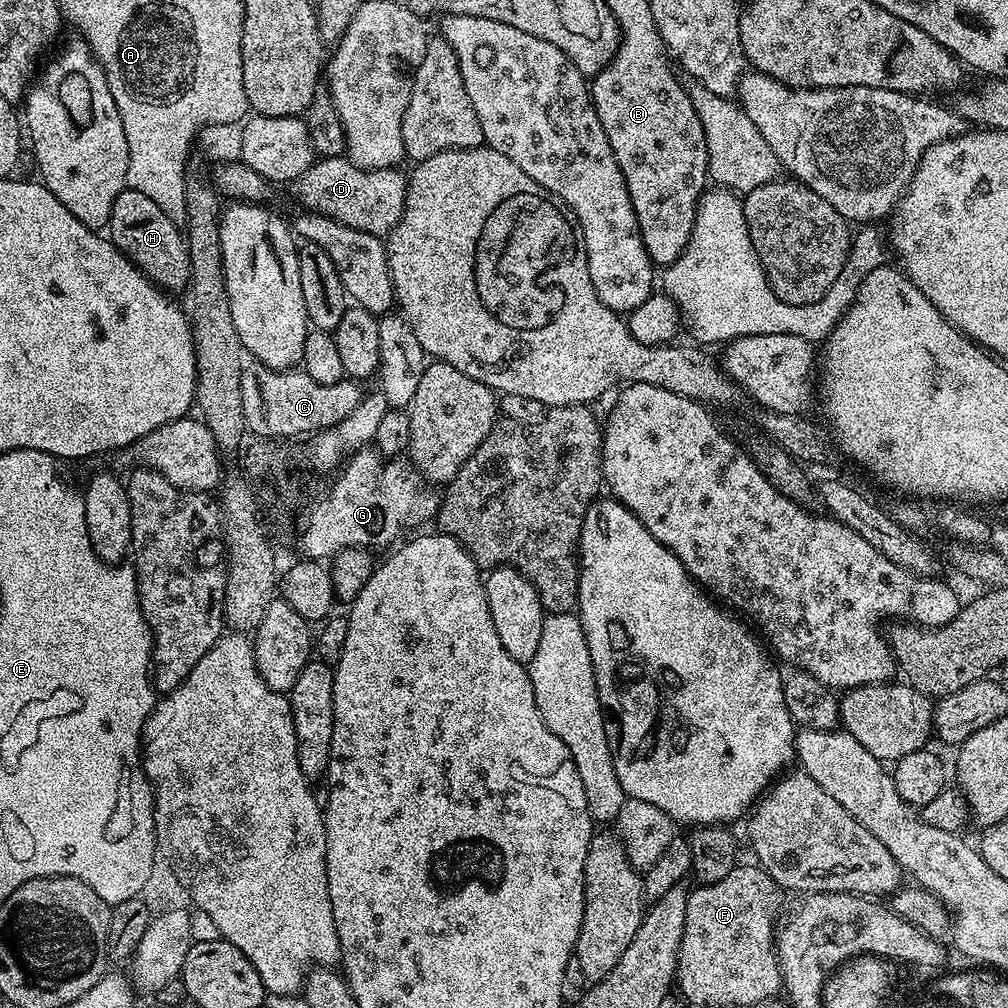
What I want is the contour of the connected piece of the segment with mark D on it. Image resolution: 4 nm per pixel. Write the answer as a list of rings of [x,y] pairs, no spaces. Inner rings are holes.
[[[326,156],[317,159],[294,182],[296,196],[304,203],[309,212],[317,212],[323,216],[334,218],[346,226],[354,226],[354,230],[362,230],[366,234],[374,234],[381,238],[387,237],[393,226],[400,221],[404,213],[404,203],[408,193],[408,176],[400,173],[399,167],[383,168],[382,170],[366,170],[354,166],[344,156]]]

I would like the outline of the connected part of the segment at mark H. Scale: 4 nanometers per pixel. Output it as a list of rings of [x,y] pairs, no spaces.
[[[125,187],[114,202],[106,228],[118,251],[123,252],[157,288],[169,294],[183,293],[187,289],[192,278],[188,241],[181,225],[174,223],[162,206],[146,198],[146,194],[138,194],[138,190]]]

